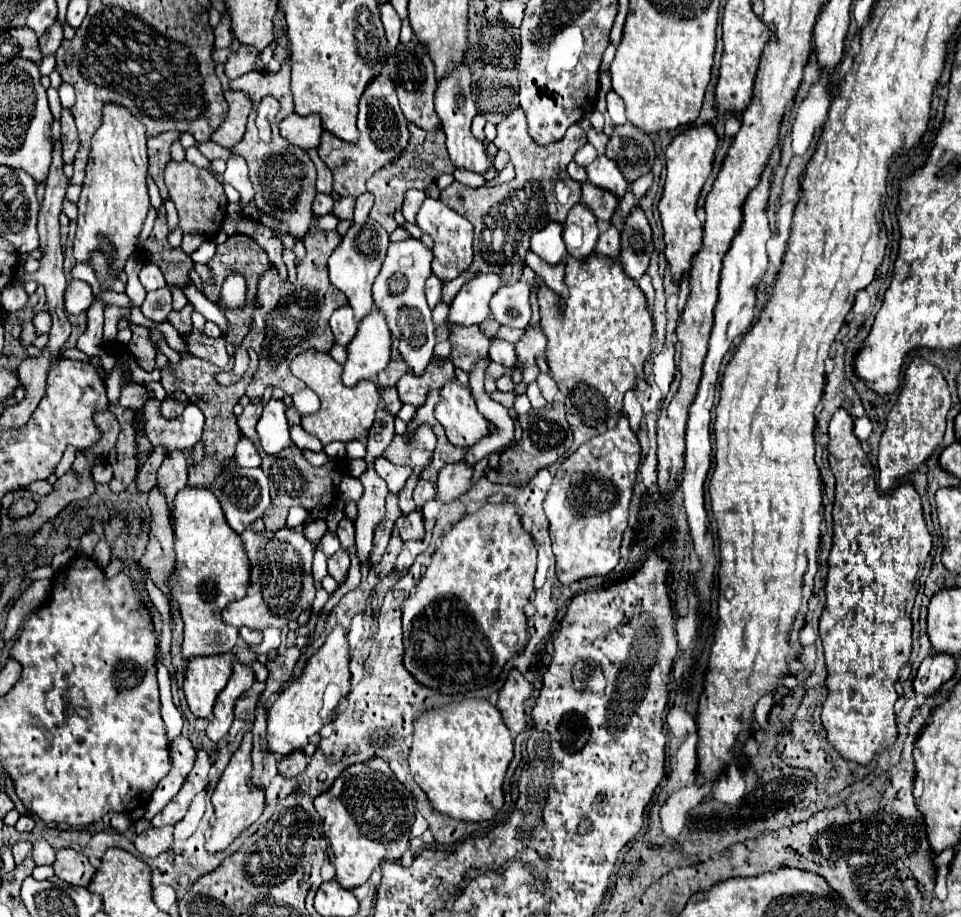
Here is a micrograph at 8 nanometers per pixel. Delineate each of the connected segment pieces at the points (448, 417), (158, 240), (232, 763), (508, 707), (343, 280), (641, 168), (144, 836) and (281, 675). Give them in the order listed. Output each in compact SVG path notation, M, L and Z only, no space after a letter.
M451 380L441 388L435 418L445 428L453 446L471 448L481 438L489 436L489 420L479 414L471 390L457 380Z
M163 206L157 210L151 236L143 242L141 260L145 264L157 264L169 284L189 282L189 270L193 268L193 262L187 254L183 254L181 248L171 248L167 240L167 218Z
M245 734L241 746L231 756L215 792L213 792L213 806L215 806L215 822L211 826L213 834L205 844L207 852L221 852L225 850L245 828L249 828L265 808L265 794L251 784L251 734Z
M511 670L507 676L505 686L499 692L499 702L497 708L503 716L505 726L513 732L519 734L525 730L529 716L525 710L525 702L533 696L533 686L531 682L525 680L525 676L519 674L519 670Z
M367 220L361 226L351 226L329 258L329 278L347 296L357 322L361 322L373 310L371 286L383 266L387 246L389 246L389 234L377 222Z
M629 122L613 130L605 154L617 162L627 182L635 182L649 174L655 162L653 140L647 134L639 134L639 130L635 130Z
M159 826L141 832L133 844L141 856L153 858L165 852L171 846L171 842L173 842L173 826Z
M283 644L283 650L279 650L279 658L275 658L275 662L267 662L267 670L269 670L269 678L267 678L267 688L261 696L261 700L267 700L271 698L293 674L293 666L295 662L299 660L301 656L301 650L297 646L285 646Z

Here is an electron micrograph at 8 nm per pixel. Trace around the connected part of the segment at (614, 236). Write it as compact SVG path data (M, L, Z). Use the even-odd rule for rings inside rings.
M609 226L609 230L607 230L607 232L603 232L603 234L599 236L599 242L597 242L595 254L617 260L617 258L619 258L619 250L621 250L619 230L617 230L615 226Z

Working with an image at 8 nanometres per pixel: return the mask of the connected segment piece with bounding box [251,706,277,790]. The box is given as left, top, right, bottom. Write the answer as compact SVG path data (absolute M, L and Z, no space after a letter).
M257 706L257 718L253 724L253 782L261 790L269 786L269 782L277 776L277 758L271 758L267 750L263 750L263 734L265 734L265 710Z

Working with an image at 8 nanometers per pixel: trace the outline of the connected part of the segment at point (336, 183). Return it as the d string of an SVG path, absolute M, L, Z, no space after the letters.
M379 74L379 78L375 78L375 82L369 86L369 90L365 90L359 102L359 132L361 136L357 144L341 142L327 132L323 132L321 136L319 156L333 172L333 190L341 196L361 196L365 192L365 182L371 178L371 174L397 158L407 146L407 120L399 108L395 86L387 74Z

